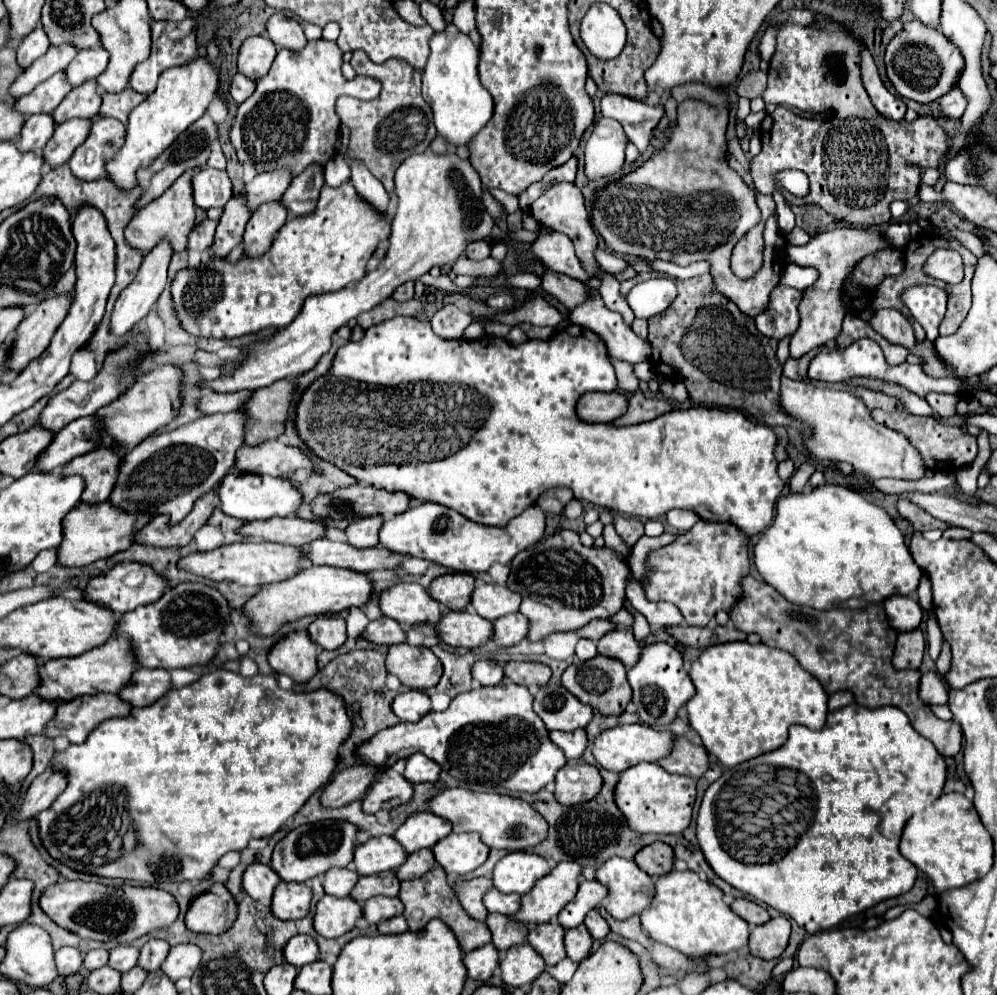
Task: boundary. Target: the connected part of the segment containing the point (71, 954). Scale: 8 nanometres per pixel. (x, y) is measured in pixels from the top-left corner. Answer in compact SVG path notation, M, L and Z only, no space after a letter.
M60 948L54 952L54 962L60 976L72 976L82 968L82 954L76 948Z

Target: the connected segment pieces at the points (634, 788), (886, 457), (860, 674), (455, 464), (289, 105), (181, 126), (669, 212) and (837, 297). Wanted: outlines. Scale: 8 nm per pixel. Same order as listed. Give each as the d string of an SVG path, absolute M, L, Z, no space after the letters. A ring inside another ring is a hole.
M640 762L620 774L614 788L614 802L624 814L630 830L638 834L680 834L690 826L696 800L696 780L690 776L668 774L654 762Z
M781 377L780 405L798 422L810 424L814 434L804 440L804 446L818 458L850 462L858 474L870 478L902 478L920 480L926 476L928 466L918 450L908 442L902 432L886 428L872 420L864 400L840 390L816 388L812 384Z
M744 576L742 598L738 600L738 604L732 606L730 618L738 630L756 632L762 636L764 644L790 652L806 672L820 680L826 694L850 690L854 694L856 704L868 708L896 706L910 718L916 732L928 738L942 756L956 756L960 752L960 726L954 720L944 722L936 718L930 706L926 706L918 698L920 672L892 668L890 658L894 652L898 632L890 628L882 604L868 604L862 610L832 608L820 612L808 606L792 604L770 584L758 582L752 576Z
M396 316L390 320L384 320L382 324L376 324L366 330L364 338L360 342L346 342L338 348L330 370L316 378L302 394L298 406L296 406L296 434L304 442L304 446L320 460L326 460L352 476L360 484L384 488L388 492L404 492L412 498L424 500L424 502L436 502L442 506L448 506L468 520L484 526L506 526L512 518L520 516L528 506L536 504L538 498L552 490L552 488L570 488L576 500L590 502L594 506L602 506L610 512L620 512L624 516L636 516L644 520L656 520L658 516L664 516L666 512L680 508L690 510L698 514L706 522L728 522L738 528L742 528L748 536L754 536L762 532L774 516L774 504L778 496L782 494L784 482L780 480L776 468L778 460L774 458L776 448L776 434L770 430L770 426L752 422L742 412L735 409L720 408L714 406L694 406L694 408L676 408L660 418L654 418L652 422L642 422L636 426L614 426L614 424L588 424L578 418L576 414L576 402L584 392L602 391L612 392L616 390L616 374L608 360L606 344L590 330L580 328L576 324L566 326L564 330L558 330L550 340L526 340L518 346L510 346L506 338L498 336L482 336L480 340L444 340L432 332L432 326L428 320L418 318L406 318ZM428 384L432 384L432 400L436 396L436 402L428 402ZM444 452L454 452L452 456L442 458Z
M310 40L302 50L278 52L270 72L256 82L254 94L238 106L230 140L240 162L250 160L258 172L288 166L296 176L308 164L326 164L336 154L334 144L340 128L336 100L340 96L374 100L378 94L378 80L366 76L346 80L342 76L342 50L336 42Z
M200 56L194 62L188 62L184 68L172 68L168 72L162 72L158 88L130 114L126 124L126 142L120 152L116 152L112 160L108 160L106 178L114 182L114 186L122 192L136 188L136 172L156 160L192 122L196 122L204 114L216 94L216 88L218 68Z
M688 98L682 104L678 104L678 124L674 132L670 134L668 142L664 144L664 148L658 150L658 154L652 160L648 160L644 166L640 166L638 170L630 172L628 176L600 190L594 202L592 214L594 214L594 228L600 232L600 236L606 240L608 250L612 252L646 256L650 260L660 254L662 260L670 260L676 264L692 264L698 260L708 260L716 292L720 292L722 296L728 296L732 302L736 302L736 306L744 314L754 318L766 308L770 300L770 292L778 286L780 272L786 266L788 244L786 244L786 238L780 236L778 232L776 214L772 214L764 228L766 250L764 250L762 278L740 280L730 270L732 248L736 246L738 238L742 238L750 228L754 228L760 222L762 214L756 204L756 194L748 188L748 184L740 178L740 174L734 172L726 164L726 138L724 136L726 136L726 126L728 126L728 110L730 110L728 104L724 108L716 108L694 98Z
M836 228L830 232L820 232L810 238L804 246L790 246L788 248L788 260L798 266L812 266L820 272L820 278L804 290L802 300L798 304L798 316L800 326L794 332L790 340L790 356L802 358L806 352L810 352L816 346L824 346L826 340L834 340L840 334L840 324L844 316L848 314L848 308L842 302L842 282L850 268L862 260L868 254L874 254L876 250L888 248L882 234L876 230L858 230L858 228Z

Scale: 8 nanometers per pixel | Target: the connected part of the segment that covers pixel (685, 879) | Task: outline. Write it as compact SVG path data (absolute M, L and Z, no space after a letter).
M672 870L654 878L654 888L654 900L640 912L642 928L654 942L668 944L692 958L706 954L722 956L748 944L748 924L724 904L720 888L700 880L698 874Z

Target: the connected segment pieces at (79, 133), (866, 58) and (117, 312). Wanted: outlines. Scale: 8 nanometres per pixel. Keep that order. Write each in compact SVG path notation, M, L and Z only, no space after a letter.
M68 120L56 126L54 136L48 140L48 144L42 150L42 156L48 168L58 168L66 164L72 152L86 140L90 126L92 126L92 120Z
M862 48L862 80L866 86L866 92L872 100L872 104L876 106L876 110L892 120L902 120L904 112L906 112L906 104L902 102L900 96L894 96L886 90L884 82L878 76L876 64L868 52L868 48Z
M160 244L160 248L154 248L152 252L148 252L142 260L142 266L136 274L136 280L124 288L114 304L114 310L112 310L112 316L110 316L110 332L112 336L120 338L124 336L126 332L132 330L132 326L136 322L140 322L148 312L150 308L156 304L158 296L162 294L166 282L168 282L168 276L166 276L166 270L168 270L168 264L170 264L170 256L172 256L172 248L168 248L168 244Z

